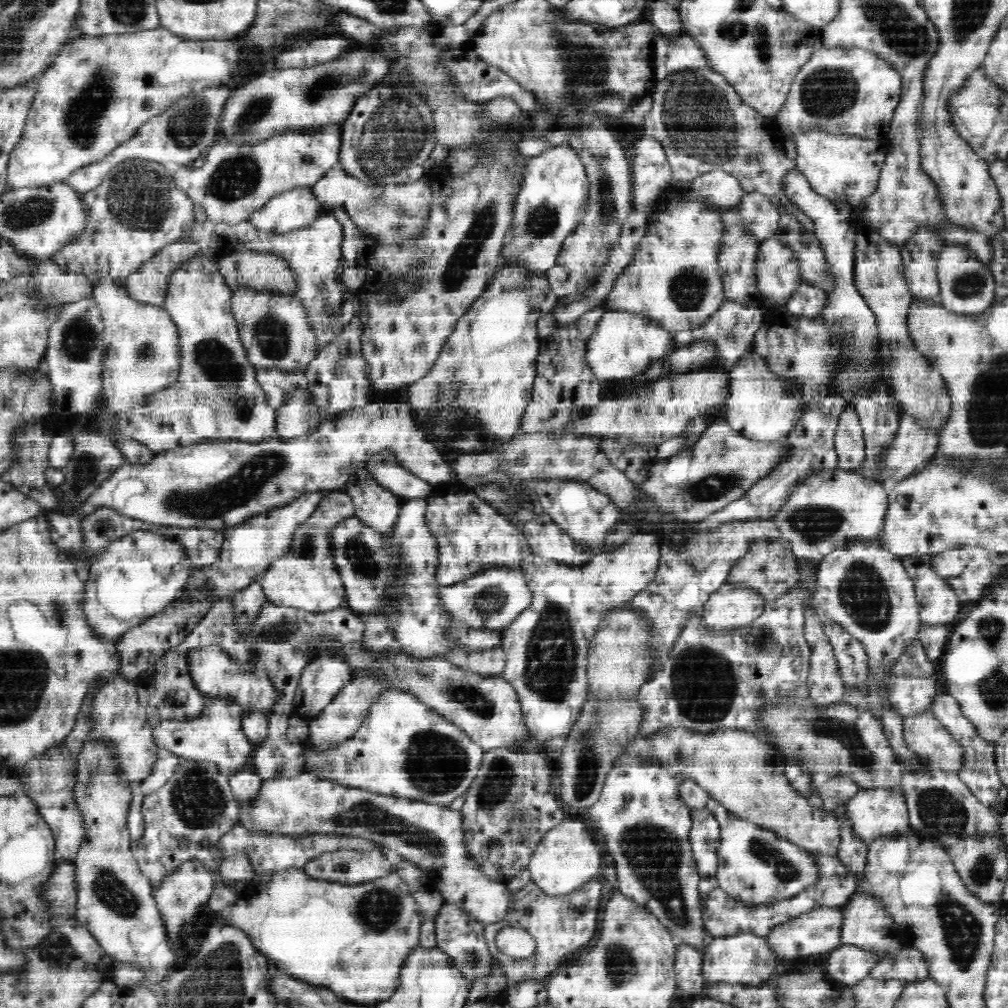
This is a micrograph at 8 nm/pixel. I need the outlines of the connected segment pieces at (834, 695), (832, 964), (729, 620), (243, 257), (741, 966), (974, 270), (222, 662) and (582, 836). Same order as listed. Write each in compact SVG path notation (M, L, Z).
M810 601L805 606L805 637L811 649L807 681L810 685L809 698L818 703L818 707L832 706L843 700L845 687L838 674L833 647L824 632L824 624L814 615Z
M842 945L826 954L823 969L829 977L840 980L841 984L850 988L870 977L870 970L884 957L854 945Z
M727 581L710 594L701 616L704 616L705 628L730 632L732 628L752 624L762 614L765 604L765 597L756 588Z
M244 250L242 252L232 252L223 255L216 260L221 275L225 277L225 283L234 291L236 288L269 289L278 293L294 293L296 279L294 270L288 268L288 263L281 257L269 252L252 252Z
M740 932L713 938L705 948L701 971L706 986L724 983L758 987L769 983L778 970L788 966L790 965L777 960L777 953L773 952L772 945L765 937L756 936L752 932Z
M949 245L939 252L937 277L940 292L934 302L960 315L975 315L984 312L993 305L996 283L988 263L977 259L973 249L965 245Z
M211 645L200 650L190 650L186 660L194 688L207 698L232 696L242 708L254 711L269 709L277 699L277 687L272 680L262 672L250 674L250 671L244 670L243 665L218 646Z
M563 820L557 827L549 830L529 861L528 872L532 883L536 884L548 896L560 896L575 892L590 880L595 880L600 874L602 850L598 850L592 834L588 832L582 820Z

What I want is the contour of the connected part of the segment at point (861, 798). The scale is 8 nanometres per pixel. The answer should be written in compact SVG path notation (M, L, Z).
M895 785L894 788L868 788L859 790L845 805L846 816L849 823L853 825L853 832L856 832L860 840L864 840L866 845L874 843L874 840L882 836L896 836L909 832L909 814L907 804L905 803L904 788L901 785Z

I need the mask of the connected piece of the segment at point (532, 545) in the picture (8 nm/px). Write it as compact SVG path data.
M544 512L529 522L522 523L520 529L532 554L540 555L548 562L578 567L593 558L590 551L582 550L582 547Z

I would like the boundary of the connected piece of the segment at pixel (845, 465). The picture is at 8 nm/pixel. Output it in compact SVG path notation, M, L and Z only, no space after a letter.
M847 408L840 414L834 447L837 454L837 468L853 470L865 462L863 427L856 410Z

